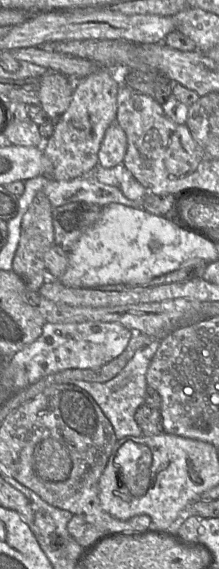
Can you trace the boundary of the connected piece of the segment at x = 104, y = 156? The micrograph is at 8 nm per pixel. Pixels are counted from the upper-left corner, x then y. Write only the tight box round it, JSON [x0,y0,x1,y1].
[97,124,128,168]

